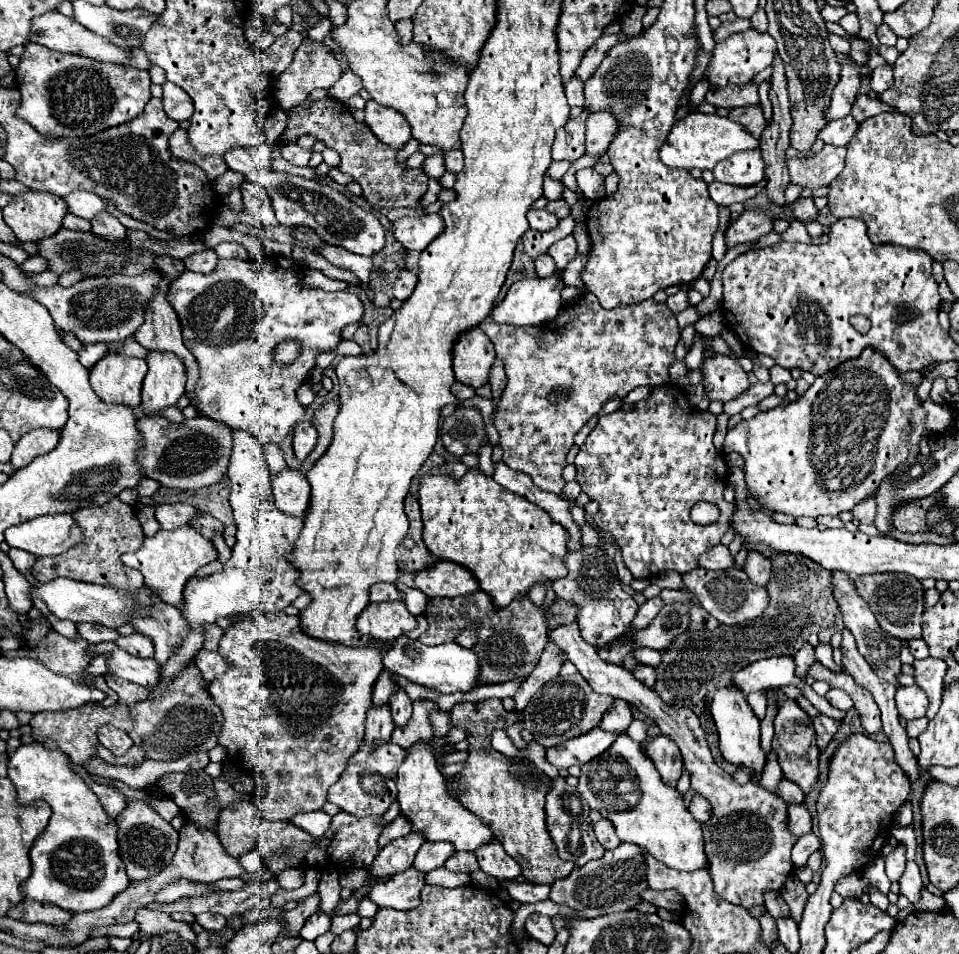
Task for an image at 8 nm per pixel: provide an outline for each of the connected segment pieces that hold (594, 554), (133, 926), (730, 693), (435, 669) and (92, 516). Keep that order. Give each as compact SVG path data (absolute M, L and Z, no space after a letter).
M584 547L582 551L566 555L566 569L570 573L554 581L556 585L552 585L552 589L558 597L580 605L578 627L584 641L594 647L604 647L612 639L626 633L626 629L632 625L638 605L628 593L622 591L614 561L600 547Z
M130 921L130 923L126 923L126 925L110 925L110 927L100 927L93 931L92 937L132 937L136 931L138 931L138 923L136 923L136 921Z
M732 685L716 691L710 713L712 713L712 719L716 723L718 749L722 753L722 759L732 763L732 765L746 767L752 773L760 775L764 765L766 765L766 753L760 747L760 721L756 719L756 715L748 707L748 703L744 699L744 693L740 693L740 689L736 689Z
M406 635L398 637L394 647L388 649L384 655L384 667L390 669L396 675L406 677L412 683L430 687L440 693L468 693L476 687L476 673L480 673L480 665L476 661L476 653L470 649L462 649L456 643L444 643L444 645L434 645L428 647L420 641L412 641Z
M114 499L114 501L106 503L104 507L92 505L92 507L80 509L76 513L72 513L72 517L76 519L76 523L84 531L82 543L76 545L74 549L70 549L64 555L38 557L34 567L32 567L34 579L40 581L40 583L48 583L48 581L58 579L58 577L68 577L68 579L74 579L74 581L126 589L130 593L138 591L144 585L142 574L137 570L124 566L124 563L120 561L120 557L124 553L140 549L140 545L144 541L144 533L142 533L140 521L136 519L132 507L122 503L120 499Z

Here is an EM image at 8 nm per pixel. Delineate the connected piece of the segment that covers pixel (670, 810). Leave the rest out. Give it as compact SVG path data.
M626 733L600 757L582 765L578 791L590 809L600 811L604 819L612 821L620 841L648 849L670 869L696 871L708 867L700 823L686 809L682 795L662 783L652 761Z

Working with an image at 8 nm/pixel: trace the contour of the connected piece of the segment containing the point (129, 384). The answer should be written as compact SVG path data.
M108 353L90 369L90 385L104 403L136 407L146 369L144 359Z

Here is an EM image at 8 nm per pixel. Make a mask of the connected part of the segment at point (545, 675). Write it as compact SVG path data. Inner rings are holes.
M548 637L548 645L544 649L544 655L540 657L536 669L528 675L528 679L520 685L518 693L514 695L514 703L516 703L516 711L522 711L528 701L532 699L532 695L552 677L556 677L564 665L566 657L562 655L562 649Z

